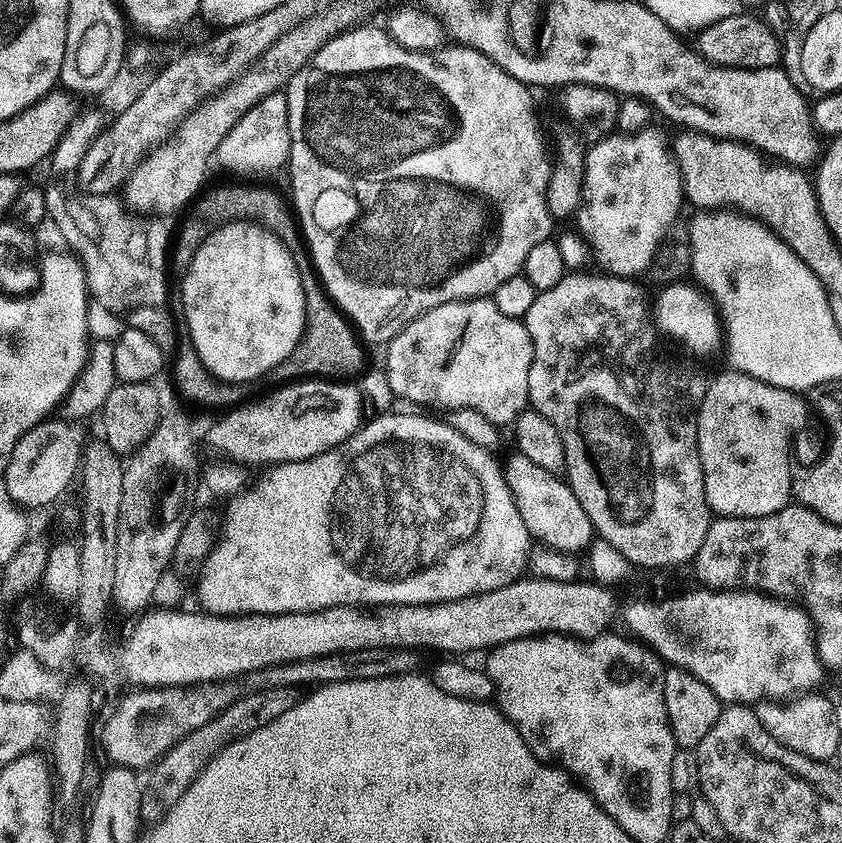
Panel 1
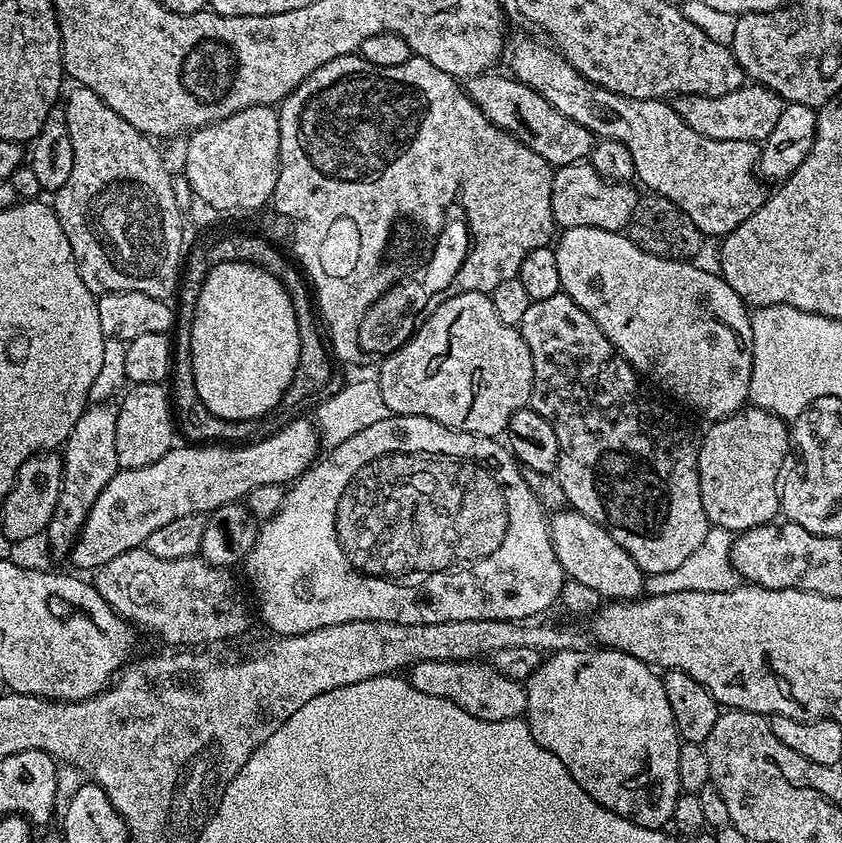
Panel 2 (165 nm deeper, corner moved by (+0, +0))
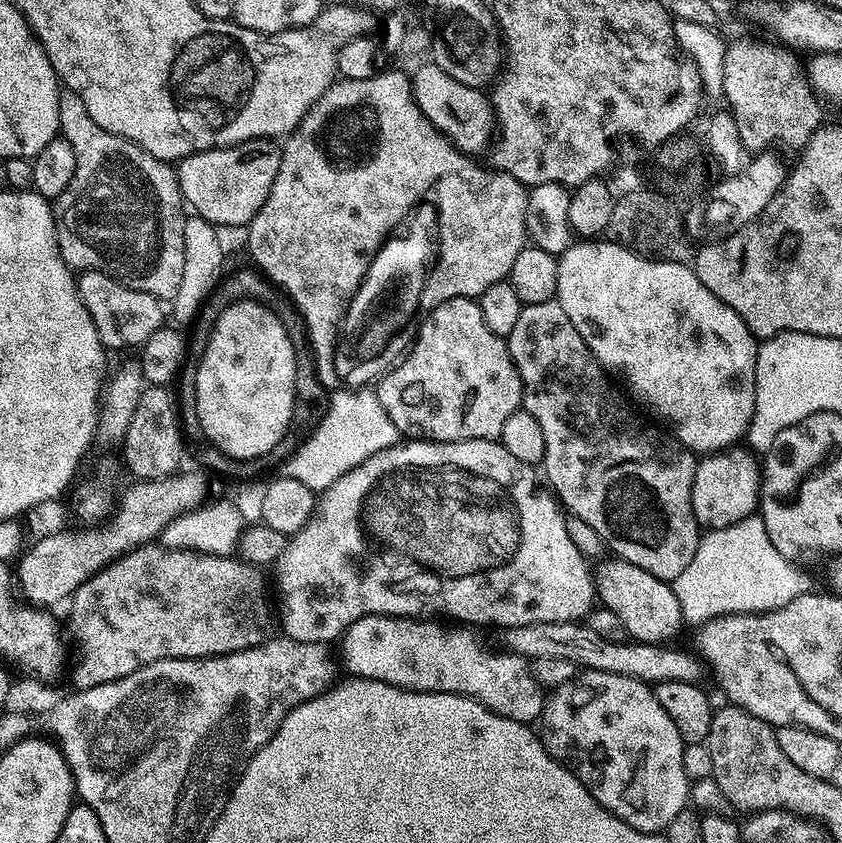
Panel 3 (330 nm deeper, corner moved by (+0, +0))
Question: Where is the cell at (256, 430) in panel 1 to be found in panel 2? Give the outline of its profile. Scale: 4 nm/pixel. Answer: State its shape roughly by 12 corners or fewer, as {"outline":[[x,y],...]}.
{"outline":[[311,419],[116,472],[70,560],[98,569],[175,519],[291,485]]}

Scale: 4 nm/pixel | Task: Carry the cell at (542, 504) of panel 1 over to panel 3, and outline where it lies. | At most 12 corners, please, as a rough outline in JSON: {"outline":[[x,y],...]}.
{"outline":[[619,558],[595,569],[599,603],[633,641],[685,627],[671,583]]}

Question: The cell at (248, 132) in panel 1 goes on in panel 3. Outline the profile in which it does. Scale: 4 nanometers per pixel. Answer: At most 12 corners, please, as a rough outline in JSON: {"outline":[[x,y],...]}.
{"outline":[[276,140],[211,148],[179,161],[185,205],[221,229],[262,210]]}

